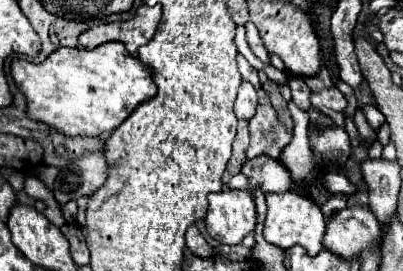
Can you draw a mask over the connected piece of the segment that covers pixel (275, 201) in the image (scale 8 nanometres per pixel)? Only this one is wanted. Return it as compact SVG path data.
M283 192L283 194L267 194L267 220L265 220L265 240L287 250L291 246L303 246L309 254L317 254L323 250L323 234L325 234L325 216L321 208L305 196L299 196L295 192Z

